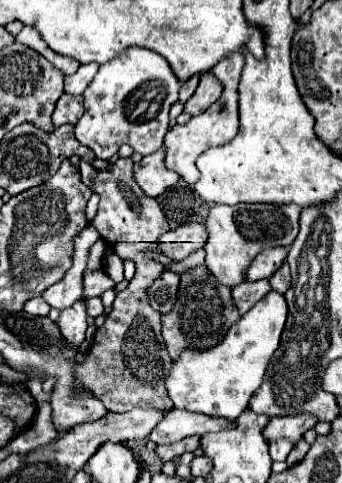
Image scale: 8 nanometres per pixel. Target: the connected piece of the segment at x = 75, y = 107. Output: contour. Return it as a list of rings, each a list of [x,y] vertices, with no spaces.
[[[62,94],[54,114],[52,114],[52,122],[54,126],[62,126],[62,124],[76,124],[80,120],[80,116],[84,114],[84,104],[82,104],[82,96],[72,96],[72,94]]]

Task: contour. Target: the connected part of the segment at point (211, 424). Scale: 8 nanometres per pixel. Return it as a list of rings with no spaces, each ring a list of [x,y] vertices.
[[[172,410],[170,418],[162,420],[152,432],[150,440],[154,444],[170,444],[170,442],[180,442],[188,436],[204,436],[206,432],[218,432],[222,428],[230,428],[232,420],[228,418],[218,418],[218,416],[206,416],[206,414],[196,414],[188,410]]]

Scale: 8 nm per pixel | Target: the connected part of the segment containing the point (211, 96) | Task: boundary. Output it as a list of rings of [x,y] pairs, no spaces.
[[[204,72],[200,76],[200,84],[196,88],[196,92],[192,94],[192,98],[184,104],[184,112],[196,116],[196,114],[202,114],[210,104],[214,104],[218,100],[222,92],[222,86],[220,82],[214,78],[212,72]]]

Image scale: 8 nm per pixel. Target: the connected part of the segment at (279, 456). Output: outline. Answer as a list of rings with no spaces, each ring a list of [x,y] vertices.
[[[274,440],[274,442],[268,442],[268,444],[270,444],[270,458],[274,462],[286,460],[288,452],[292,450],[292,442],[288,442],[288,440]]]

